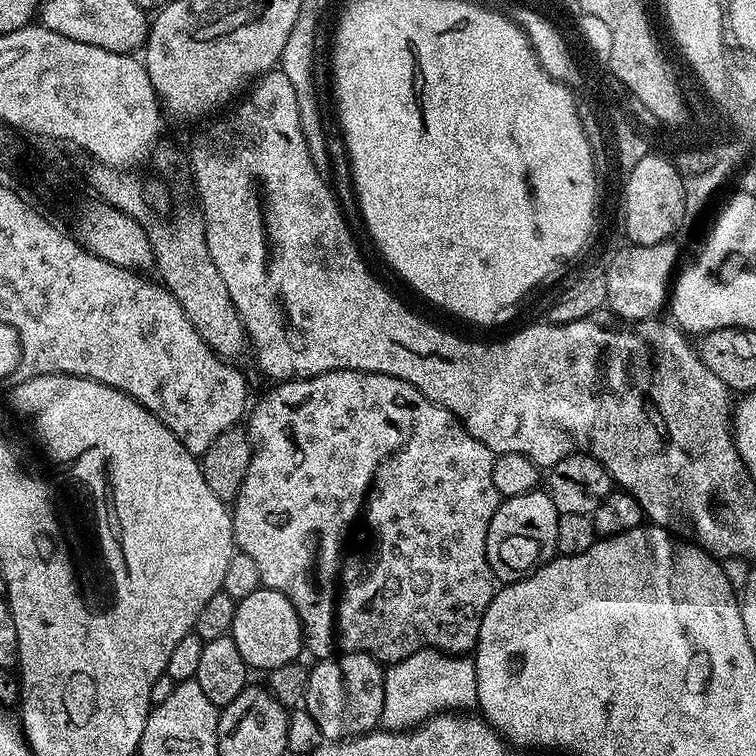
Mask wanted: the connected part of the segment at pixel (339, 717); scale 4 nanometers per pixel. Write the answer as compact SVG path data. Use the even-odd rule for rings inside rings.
M342 652L317 659L315 663L308 673L302 707L308 711L310 718L314 718L314 722L318 722L318 730L322 730L325 741L349 740L351 736L361 736L373 731L380 724L384 697L385 669L380 661L365 652Z

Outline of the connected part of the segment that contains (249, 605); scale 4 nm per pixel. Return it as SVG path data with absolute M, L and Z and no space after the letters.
M263 586L254 590L254 594L246 594L246 598L238 601L230 635L238 646L238 654L242 654L252 670L284 666L295 661L300 656L300 648L302 652L305 647L304 631L290 598L278 590Z

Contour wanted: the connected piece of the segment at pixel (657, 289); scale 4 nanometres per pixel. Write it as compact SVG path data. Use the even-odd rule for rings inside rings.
M671 239L657 244L630 245L616 252L608 264L606 278L607 307L612 315L625 322L651 320L665 311L670 300L670 289L677 271L676 248Z

